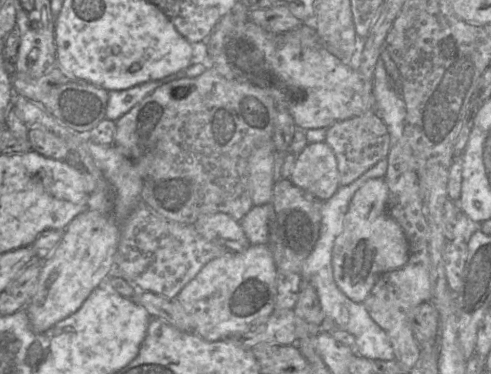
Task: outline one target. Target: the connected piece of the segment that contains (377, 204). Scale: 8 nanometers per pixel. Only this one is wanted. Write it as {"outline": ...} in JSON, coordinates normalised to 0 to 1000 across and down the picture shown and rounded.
{"outline":[[[782,476],[747,481],[717,527],[699,591],[697,620],[676,668],[680,749],[719,807],[739,810],[770,743],[827,709],[833,660],[813,599],[788,564],[790,497]]]}

